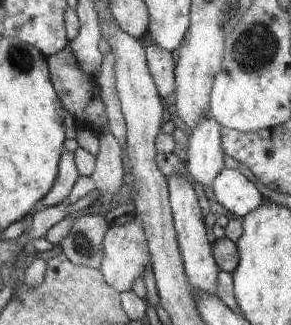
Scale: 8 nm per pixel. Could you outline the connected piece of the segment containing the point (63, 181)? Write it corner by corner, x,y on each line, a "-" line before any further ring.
64,151
59,161
56,181
53,183
52,189
49,189
48,193
37,203
34,213
52,207
52,205
64,203
79,176
75,164
75,154

